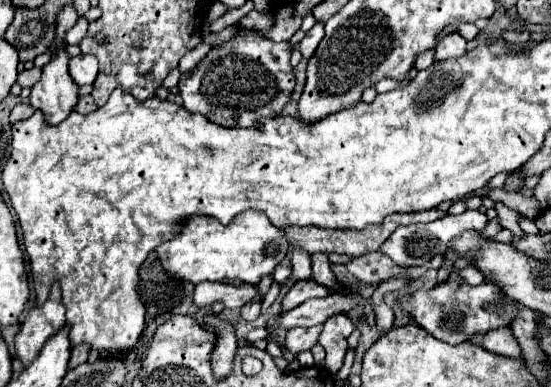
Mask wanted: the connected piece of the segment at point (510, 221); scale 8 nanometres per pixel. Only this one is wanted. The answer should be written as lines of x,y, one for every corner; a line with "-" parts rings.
496,202
496,212
498,212
498,218
500,218
502,226
508,228
514,236
522,236
522,234
524,234
524,232
520,230
520,226
518,226
518,214
516,214
514,210
510,210
510,208
506,208
504,204

